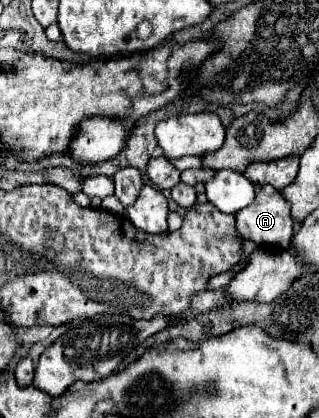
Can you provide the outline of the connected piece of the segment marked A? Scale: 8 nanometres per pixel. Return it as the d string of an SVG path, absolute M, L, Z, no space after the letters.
M261 185L255 193L255 201L235 213L235 227L243 239L253 241L259 247L289 247L293 235L293 219L283 195L271 185Z

